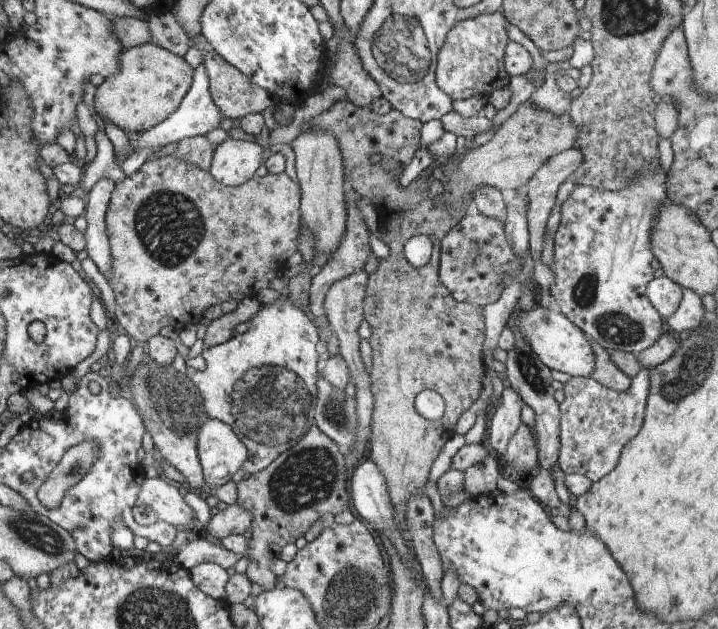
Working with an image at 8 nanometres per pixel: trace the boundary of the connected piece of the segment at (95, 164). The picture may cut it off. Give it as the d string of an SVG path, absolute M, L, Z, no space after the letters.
M102 129L95 134L97 154L83 174L83 180L78 186L78 193L85 195L98 186L99 179L110 179L114 183L126 178L122 167L117 163L117 156L110 138Z

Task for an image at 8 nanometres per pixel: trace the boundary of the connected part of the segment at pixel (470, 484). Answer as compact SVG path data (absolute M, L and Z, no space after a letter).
M486 456L484 461L464 471L464 489L472 496L489 495L497 491L496 482L500 476L501 462Z

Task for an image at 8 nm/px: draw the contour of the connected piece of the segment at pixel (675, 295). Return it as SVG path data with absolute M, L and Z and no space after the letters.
M664 275L649 282L648 297L662 318L670 318L682 300L683 289L677 282Z

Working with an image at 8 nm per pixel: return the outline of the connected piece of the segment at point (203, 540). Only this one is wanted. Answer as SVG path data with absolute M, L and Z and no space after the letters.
M192 534L185 546L182 545L179 553L174 556L173 561L189 571L203 561L218 563L227 569L234 566L241 557L227 548L212 544L205 534Z

